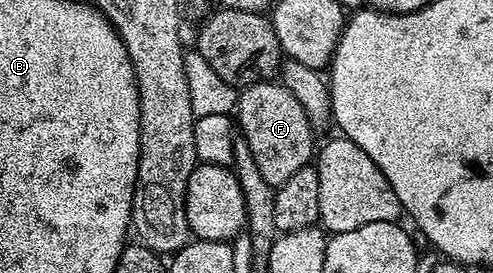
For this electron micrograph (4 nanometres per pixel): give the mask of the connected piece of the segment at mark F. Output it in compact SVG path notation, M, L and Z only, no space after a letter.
M261 79L243 86L236 98L234 117L266 183L278 187L313 160L314 130L310 119L306 119L302 103L298 103L298 99L294 99L294 95L290 95L290 91L286 91L286 87L275 80Z

